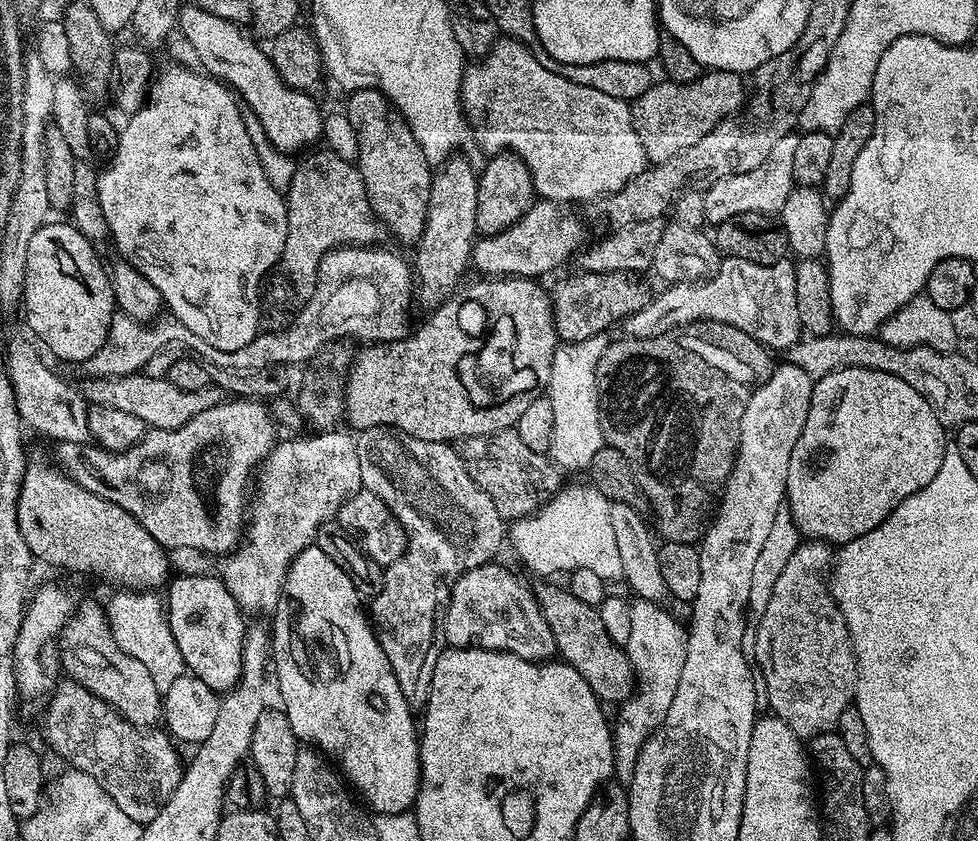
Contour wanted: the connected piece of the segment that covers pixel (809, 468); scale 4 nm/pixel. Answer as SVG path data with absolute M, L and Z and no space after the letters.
M843 368L815 381L808 403L806 422L802 426L802 434L798 438L798 442L794 442L786 478L786 506L798 526L801 537L818 540L829 546L843 546L849 544L854 538L862 538L862 534L870 534L870 530L874 530L874 526L881 524L902 501L910 498L910 494L922 490L922 486L926 486L926 482L931 482L934 474L938 474L938 470L942 470L942 458L946 451L944 435L946 435L946 429L938 422L934 410L930 410L926 398L922 394L918 394L918 390L914 390L914 386L910 386L910 382L906 382L894 374L870 368Z

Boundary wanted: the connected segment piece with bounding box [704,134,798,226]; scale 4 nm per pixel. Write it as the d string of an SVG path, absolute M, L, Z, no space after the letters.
M798 135L782 138L774 150L754 170L746 174L734 174L730 178L722 178L718 182L707 185L704 192L704 219L715 226L747 212L767 212L779 214L782 206L786 206L786 198L790 198L794 187L794 150L798 150Z

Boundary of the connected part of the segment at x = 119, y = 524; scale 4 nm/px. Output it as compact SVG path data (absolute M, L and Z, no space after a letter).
M32 460L18 494L18 526L33 557L56 568L89 572L124 590L160 590L169 583L169 553L122 506L90 494L55 463Z

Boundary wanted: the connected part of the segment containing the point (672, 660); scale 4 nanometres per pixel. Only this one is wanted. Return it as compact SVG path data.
M639 598L631 601L630 638L626 645L628 660L636 671L638 691L640 692L640 708L648 712L648 716L661 716L665 719L670 710L670 702L674 702L674 694L678 690L678 682L682 678L682 662L686 662L686 646L688 637L685 625L679 624L666 609L654 600Z

